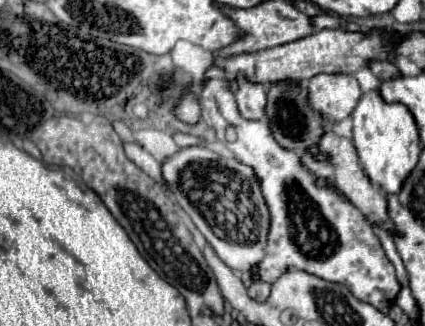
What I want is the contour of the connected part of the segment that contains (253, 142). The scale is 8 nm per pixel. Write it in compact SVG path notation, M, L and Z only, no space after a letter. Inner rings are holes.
M212 65L206 69L198 101L208 113L218 139L226 141L236 159L250 165L262 179L260 187L270 207L272 225L266 257L256 269L260 279L274 283L284 271L302 269L324 281L346 285L354 297L376 309L390 307L402 286L396 281L394 265L388 261L368 219L332 189L316 187L310 171L300 165L300 157L282 149L274 137L270 137L266 121L248 121L240 115L222 67ZM228 129L234 129L234 137L228 135Z

